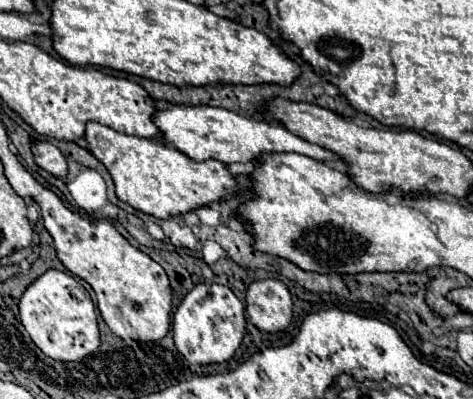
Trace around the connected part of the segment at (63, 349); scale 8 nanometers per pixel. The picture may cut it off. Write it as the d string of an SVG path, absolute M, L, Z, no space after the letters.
M48 270L26 288L18 307L24 328L28 330L32 342L46 356L64 362L76 362L98 350L100 332L94 304L88 290L76 282L76 278L60 270Z

